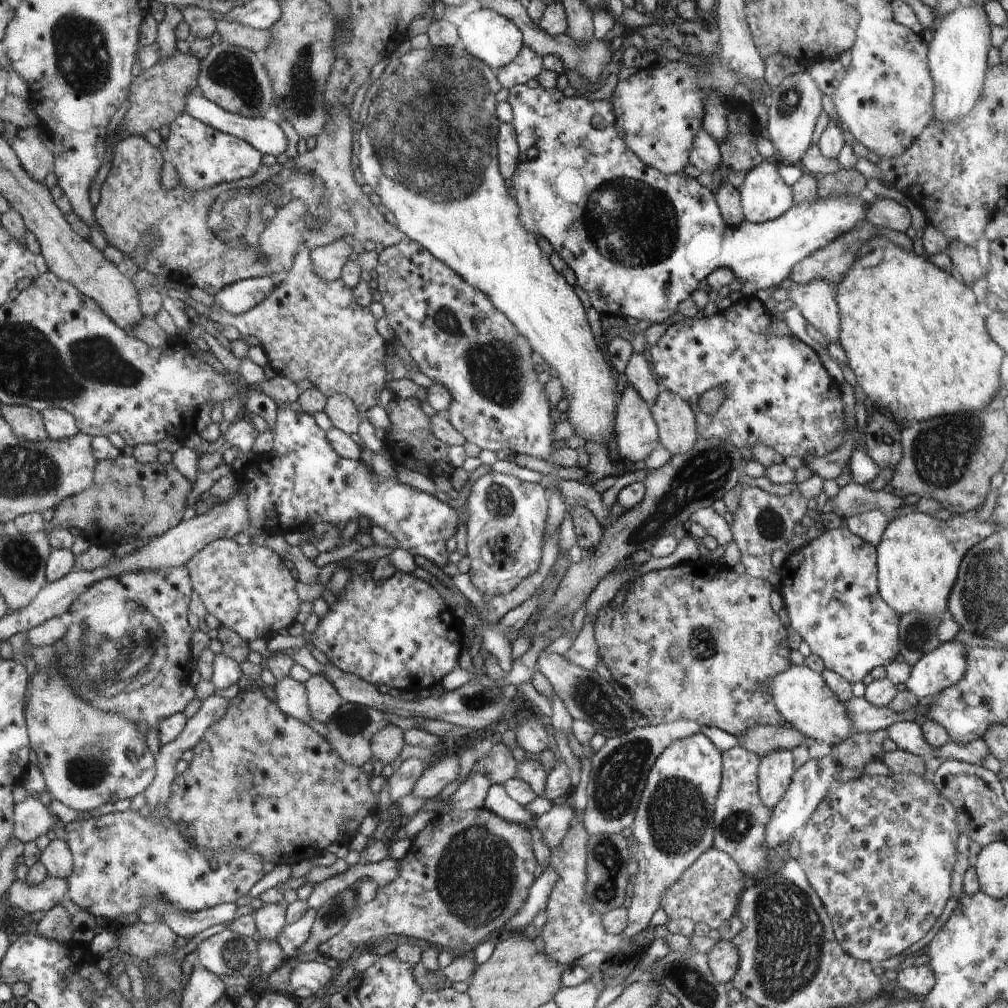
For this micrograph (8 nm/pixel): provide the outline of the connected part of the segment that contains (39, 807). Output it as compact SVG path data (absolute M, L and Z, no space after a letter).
M30 794L16 808L16 837L25 843L36 842L40 836L46 836L58 820L62 822L50 806Z

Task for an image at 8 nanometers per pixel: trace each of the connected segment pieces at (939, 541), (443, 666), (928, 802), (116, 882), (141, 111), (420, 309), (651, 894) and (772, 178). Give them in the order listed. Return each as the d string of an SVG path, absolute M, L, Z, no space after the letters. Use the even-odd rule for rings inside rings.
M910 512L896 516L889 521L884 530L880 542L875 546L877 549L878 568L878 592L881 593L882 600L898 612L900 615L918 612L924 616L942 617L948 610L950 592L956 582L962 557L974 546L1000 530L993 516L983 520L973 514L956 514L948 520L941 520L930 514L921 512Z
M346 559L346 568L350 571L351 580L337 596L336 602L328 606L324 618L319 620L316 630L311 634L311 642L328 661L344 672L353 674L362 680L378 687L382 684L389 688L398 688L402 692L417 693L424 688L440 686L442 678L448 676L450 660L458 660L462 652L462 635L467 626L464 620L457 617L454 608L444 604L438 592L428 582L398 570L386 580L372 578L373 565L358 564Z
M900 774L895 776L862 775L856 780L848 780L834 787L828 792L814 814L806 820L797 838L800 844L800 860L806 864L806 876L810 878L810 884L814 884L816 894L820 900L826 900L826 910L832 920L834 936L844 952L858 960L871 962L877 965L880 961L898 956L906 948L921 940L942 915L946 902L950 899L950 874L954 870L956 862L956 838L959 837L958 824L954 824L954 816L957 816L957 809L950 804L932 782L926 780L925 776L916 774Z
M128 809L124 812L115 811L107 815L88 820L72 821L65 826L69 837L70 848L75 858L75 871L69 878L70 898L80 908L95 914L108 923L117 921L135 921L138 912L150 902L164 900L174 908L182 908L188 912L202 912L224 903L235 903L248 894L250 889L264 876L262 856L248 854L246 850L231 852L214 852L218 866L212 868L212 862L206 858L206 850L192 846L182 834L176 822L166 816L164 820L156 820L151 814L142 816L140 811Z
M176 50L168 58L161 56L152 68L141 70L129 98L131 106L119 127L121 136L124 139L144 136L148 130L160 130L164 125L171 127L182 114L188 113L188 94L200 89L201 66L197 56Z
M404 236L400 243L385 247L378 255L378 263L373 272L373 285L382 294L384 316L394 330L395 341L400 342L420 372L434 383L447 387L452 394L452 404L448 406L446 415L450 424L464 435L468 442L474 442L482 450L511 450L515 455L528 454L552 464L556 454L552 428L554 422L550 418L550 402L548 392L544 394L544 386L536 380L534 368L530 368L530 346L520 336L518 328L494 308L493 301L474 290L466 280L458 276L452 268L448 268L421 244Z
M696 733L684 740L676 740L665 748L652 765L647 781L631 824L632 836L636 838L638 851L634 858L638 861L635 874L634 895L627 909L628 924L620 936L633 940L649 927L654 912L661 908L665 893L681 879L681 876L697 862L702 854L713 846L714 838L714 798L720 792L720 772L722 760L716 746L702 733Z
M766 160L746 174L739 194L746 222L774 220L794 206L791 186L782 180L778 166Z

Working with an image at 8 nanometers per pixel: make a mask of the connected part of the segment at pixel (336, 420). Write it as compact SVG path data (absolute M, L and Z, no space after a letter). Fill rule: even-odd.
M332 395L327 398L323 411L330 418L334 428L349 435L356 432L360 418L362 418L362 421L367 418L367 416L364 416L364 412L360 414L352 399L346 395Z

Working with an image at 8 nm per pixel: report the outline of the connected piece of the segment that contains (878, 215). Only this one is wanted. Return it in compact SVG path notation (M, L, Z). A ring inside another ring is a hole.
M876 196L868 202L866 220L875 227L888 228L888 230L905 233L912 222L910 211L900 202L885 196Z

